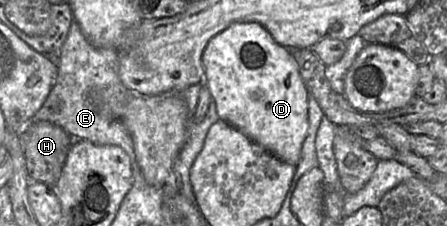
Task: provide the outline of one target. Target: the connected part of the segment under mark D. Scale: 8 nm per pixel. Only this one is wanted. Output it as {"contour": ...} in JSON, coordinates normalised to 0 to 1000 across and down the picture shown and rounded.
{"contour":[[[523,97],[470,173],[452,243],[452,283],[456,305],[456,367],[463,376],[474,438],[483,460],[490,527],[519,553],[566,628],[631,712],[662,739],[671,708],[676,637],[689,575],[689,407],[669,332],[664,279],[653,252],[649,217],[624,199],[602,142],[575,97]]]}

